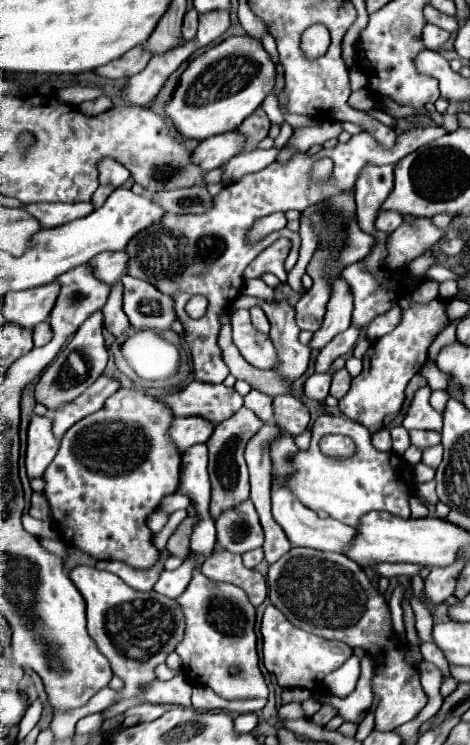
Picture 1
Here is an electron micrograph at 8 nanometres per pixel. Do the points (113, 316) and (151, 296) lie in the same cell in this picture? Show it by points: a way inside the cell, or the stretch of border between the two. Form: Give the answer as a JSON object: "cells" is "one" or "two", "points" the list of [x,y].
{"cells":"two","points":[[121,281],[121,283],[123,284],[123,309],[126,313],[126,316],[128,317],[128,320],[130,321],[131,327]]}

